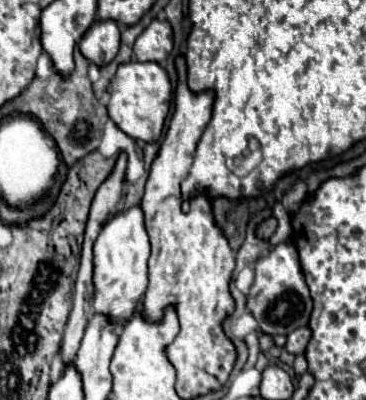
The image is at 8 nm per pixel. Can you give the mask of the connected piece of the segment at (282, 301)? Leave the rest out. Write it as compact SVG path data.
M279 243L265 257L255 261L255 281L247 293L247 309L257 319L259 331L267 335L287 335L307 325L311 313L311 295L301 275L299 255L291 243Z

